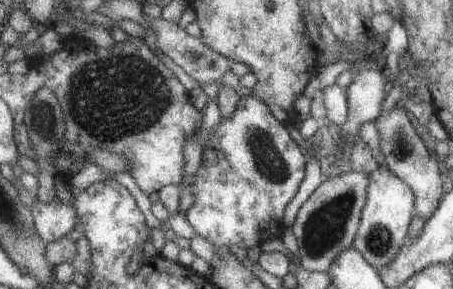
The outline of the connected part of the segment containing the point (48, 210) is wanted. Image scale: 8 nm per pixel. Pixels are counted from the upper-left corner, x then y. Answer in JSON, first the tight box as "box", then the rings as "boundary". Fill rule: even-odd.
{"box":[29,198,77,242],"boundary":[[[56,198],[48,203],[34,200],[29,206],[35,230],[43,242],[53,242],[73,229],[77,217],[73,204],[66,206]]]}

